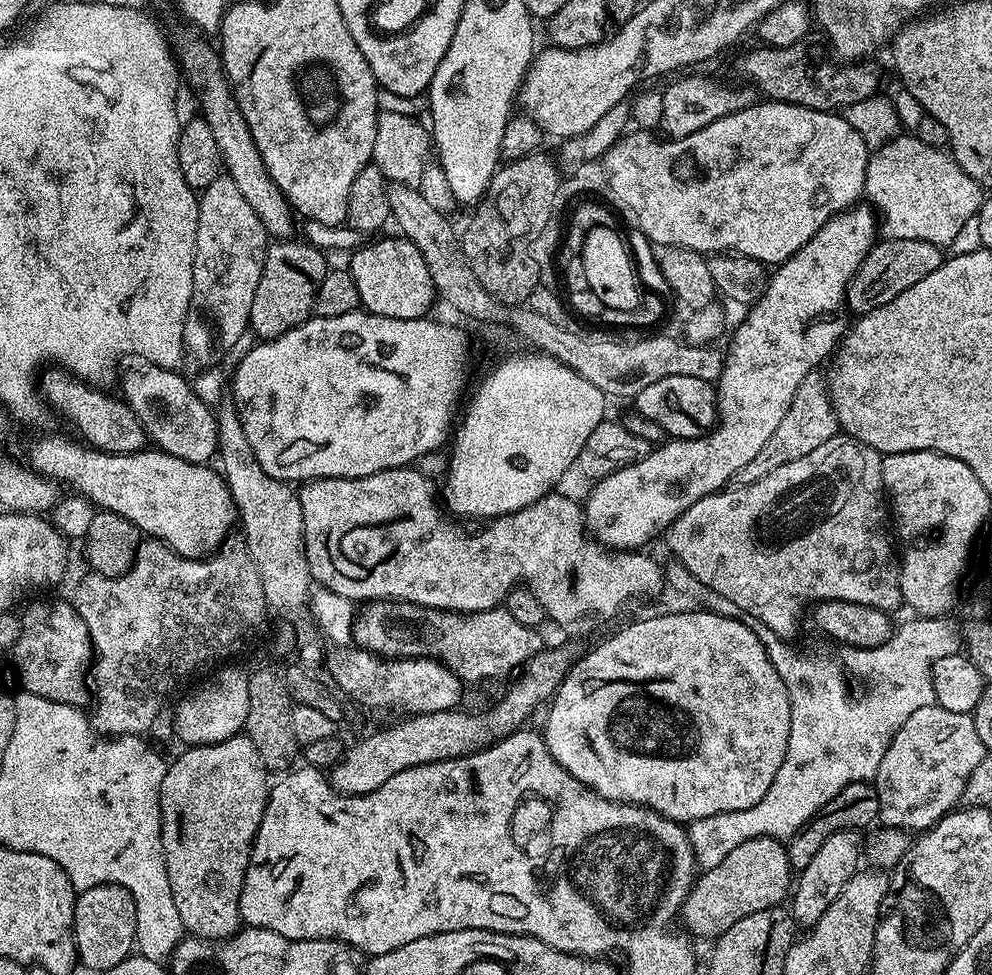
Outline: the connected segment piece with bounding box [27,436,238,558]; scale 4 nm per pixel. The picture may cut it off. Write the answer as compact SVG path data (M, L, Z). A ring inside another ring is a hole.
M44 436L29 450L27 463L33 472L39 472L57 485L69 484L73 493L85 496L97 509L128 519L145 537L167 544L179 556L203 558L217 551L233 531L238 520L236 503L232 501L228 483L215 467L186 462L159 450L116 454L77 443L60 436Z

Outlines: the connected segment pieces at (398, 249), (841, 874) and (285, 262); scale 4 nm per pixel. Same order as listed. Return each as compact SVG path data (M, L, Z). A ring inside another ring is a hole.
M400 234L388 236L385 240L376 240L365 243L363 248L357 248L351 253L350 271L354 278L354 286L358 286L358 298L361 305L371 315L385 316L386 318L402 318L403 320L419 320L427 317L432 308L432 299L437 299L438 291L431 280L430 270L427 269L426 259L414 242L405 239Z
M845 830L838 834L830 834L826 843L814 854L809 865L802 868L797 875L790 898L790 911L793 921L800 927L811 928L830 908L831 902L838 898L838 894L845 888L846 882L859 869L858 862L862 860L864 844L861 833L856 830Z
M284 238L269 243L268 252L264 256L262 278L258 278L258 290L254 290L254 306L250 306L248 319L249 329L253 333L256 331L261 341L277 340L282 334L309 320L313 315L316 286L325 272L329 271L330 263L321 249L297 240Z

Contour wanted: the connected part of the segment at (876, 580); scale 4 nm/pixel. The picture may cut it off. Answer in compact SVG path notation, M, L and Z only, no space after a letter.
M847 434L834 435L826 442L822 442L822 446L810 450L810 454L802 454L802 458L794 458L794 462L786 462L786 466L778 466L778 470L770 470L770 474L766 474L766 478L758 478L758 482L728 486L721 491L712 492L698 502L694 502L694 506L686 509L672 523L672 527L667 529L668 544L672 547L673 554L676 555L673 557L679 564L686 566L686 570L690 570L690 574L694 574L694 578L698 578L698 582L702 582L718 594L730 598L730 602L734 602L734 606L738 606L741 613L754 614L754 618L766 622L766 626L770 626L770 630L774 630L776 634L785 638L792 638L792 635L795 634L804 607L807 604L809 606L815 605L821 600L854 602L862 606L874 606L878 610L891 613L892 608L901 607L904 595L900 585L898 556L897 553L896 556L892 553L894 540L889 532L890 524L889 521L888 524L884 521L886 518L889 519L890 512L886 507L886 493L882 478L883 465L882 453L878 450L866 446L860 440L852 439Z

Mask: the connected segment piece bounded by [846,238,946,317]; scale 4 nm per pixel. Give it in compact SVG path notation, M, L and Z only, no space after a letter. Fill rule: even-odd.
M912 238L881 239L872 245L862 266L858 266L854 278L848 284L847 311L856 312L855 315L861 317L870 310L886 306L886 302L894 302L894 298L902 294L902 290L910 290L914 282L926 278L926 274L934 274L934 270L938 270L945 259L942 248L930 242L914 241Z

